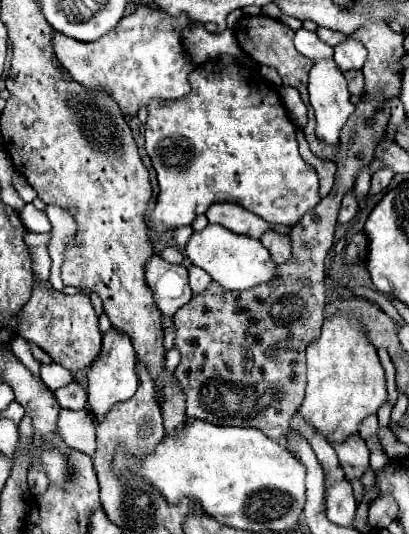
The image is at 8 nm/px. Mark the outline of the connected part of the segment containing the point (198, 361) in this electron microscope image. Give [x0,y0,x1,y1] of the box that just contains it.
[176,93,390,441]

